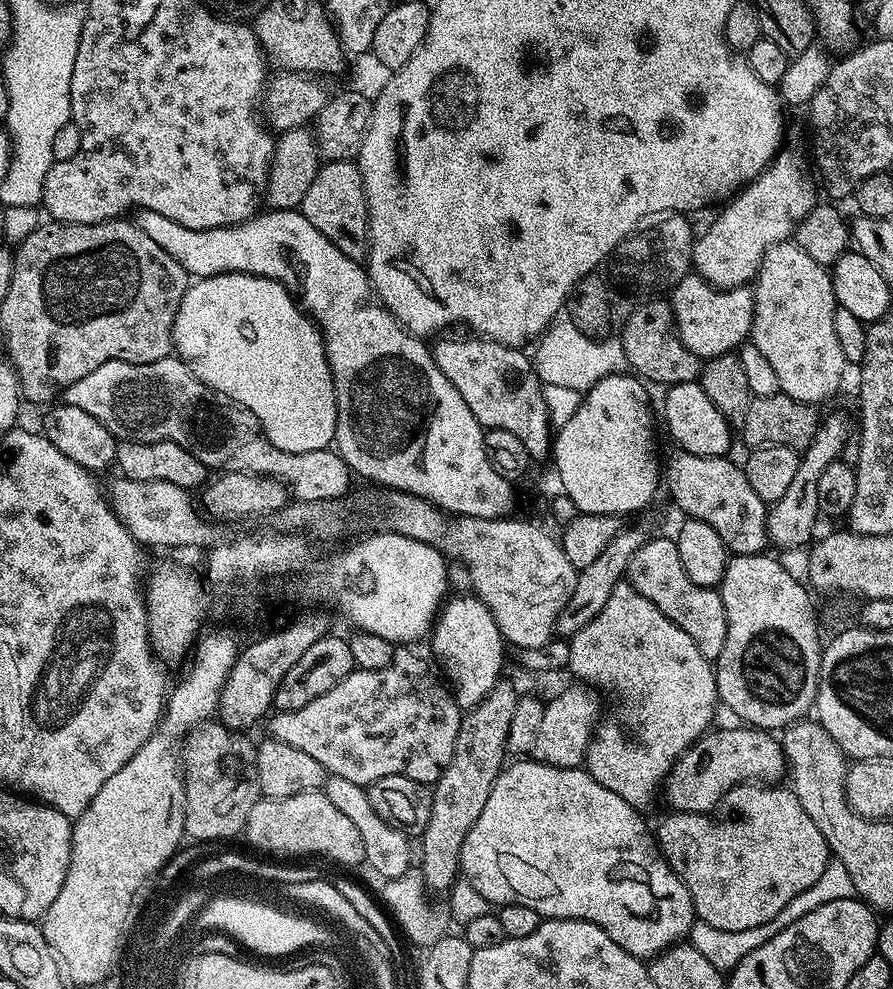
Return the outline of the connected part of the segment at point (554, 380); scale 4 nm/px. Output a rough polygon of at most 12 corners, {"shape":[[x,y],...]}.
{"shape":[[553,320],[536,346],[541,385],[583,394],[623,373],[620,339]]}

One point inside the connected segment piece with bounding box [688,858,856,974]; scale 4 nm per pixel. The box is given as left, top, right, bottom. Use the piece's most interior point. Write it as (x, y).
(723, 949)

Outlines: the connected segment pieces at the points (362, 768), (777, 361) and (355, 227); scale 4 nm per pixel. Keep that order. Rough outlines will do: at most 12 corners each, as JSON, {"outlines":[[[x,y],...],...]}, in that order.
{"outlines":[[[416,650],[353,670],[271,739],[367,786],[442,778],[462,709]],[[794,242],[756,271],[750,344],[820,406],[846,369],[831,271]],[[321,163],[299,212],[346,258],[368,255],[364,174]]]}

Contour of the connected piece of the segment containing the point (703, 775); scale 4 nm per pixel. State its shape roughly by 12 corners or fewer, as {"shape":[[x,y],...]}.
{"shape":[[751,726],[709,731],[662,785],[676,812],[711,814],[745,782],[786,776],[784,745]]}

